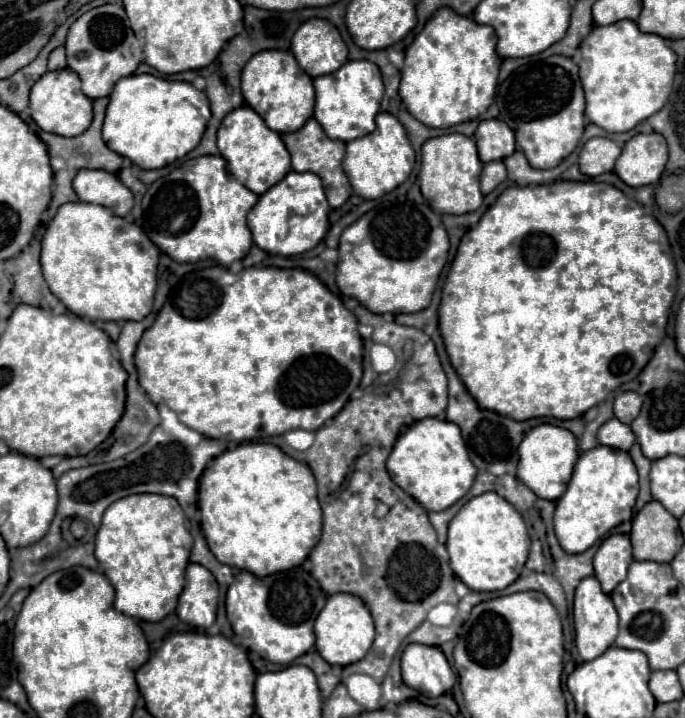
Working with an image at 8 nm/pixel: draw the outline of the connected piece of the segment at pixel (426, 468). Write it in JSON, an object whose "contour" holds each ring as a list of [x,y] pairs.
{"contour":[[[437,417],[421,419],[397,437],[387,459],[387,471],[393,483],[419,501],[427,511],[443,511],[451,507],[469,491],[477,475],[477,469],[467,455],[459,427]]]}

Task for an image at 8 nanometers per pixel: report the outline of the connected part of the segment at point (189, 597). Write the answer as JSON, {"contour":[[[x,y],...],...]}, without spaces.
{"contour":[[[189,563],[187,585],[179,595],[177,615],[197,629],[209,629],[215,623],[219,587],[211,571],[199,563]]]}

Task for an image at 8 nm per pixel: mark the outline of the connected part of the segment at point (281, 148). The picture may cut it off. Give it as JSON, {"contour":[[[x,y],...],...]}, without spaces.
{"contour":[[[249,105],[233,109],[221,123],[217,131],[217,147],[221,157],[225,157],[227,167],[231,175],[245,183],[253,193],[261,195],[261,191],[267,191],[273,183],[281,181],[291,171],[291,159],[285,143],[281,141],[281,135],[271,131],[261,115],[257,115]]]}

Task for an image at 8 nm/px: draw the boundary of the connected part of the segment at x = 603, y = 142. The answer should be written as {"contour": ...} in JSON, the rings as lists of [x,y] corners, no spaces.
{"contour":[[[605,137],[589,139],[579,153],[579,169],[589,177],[597,177],[605,171],[613,171],[617,157],[621,155],[621,147]]]}

